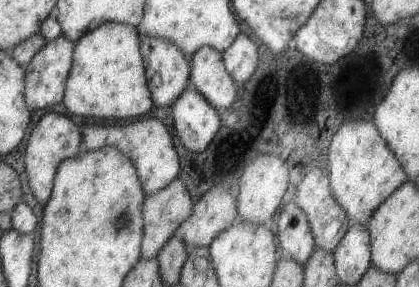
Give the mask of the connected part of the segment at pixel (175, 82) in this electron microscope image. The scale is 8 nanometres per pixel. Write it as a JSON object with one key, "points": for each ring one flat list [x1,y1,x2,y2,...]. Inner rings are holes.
{"points":[[140,36,140,44,154,106,171,108,190,87,190,58,169,40]]}

